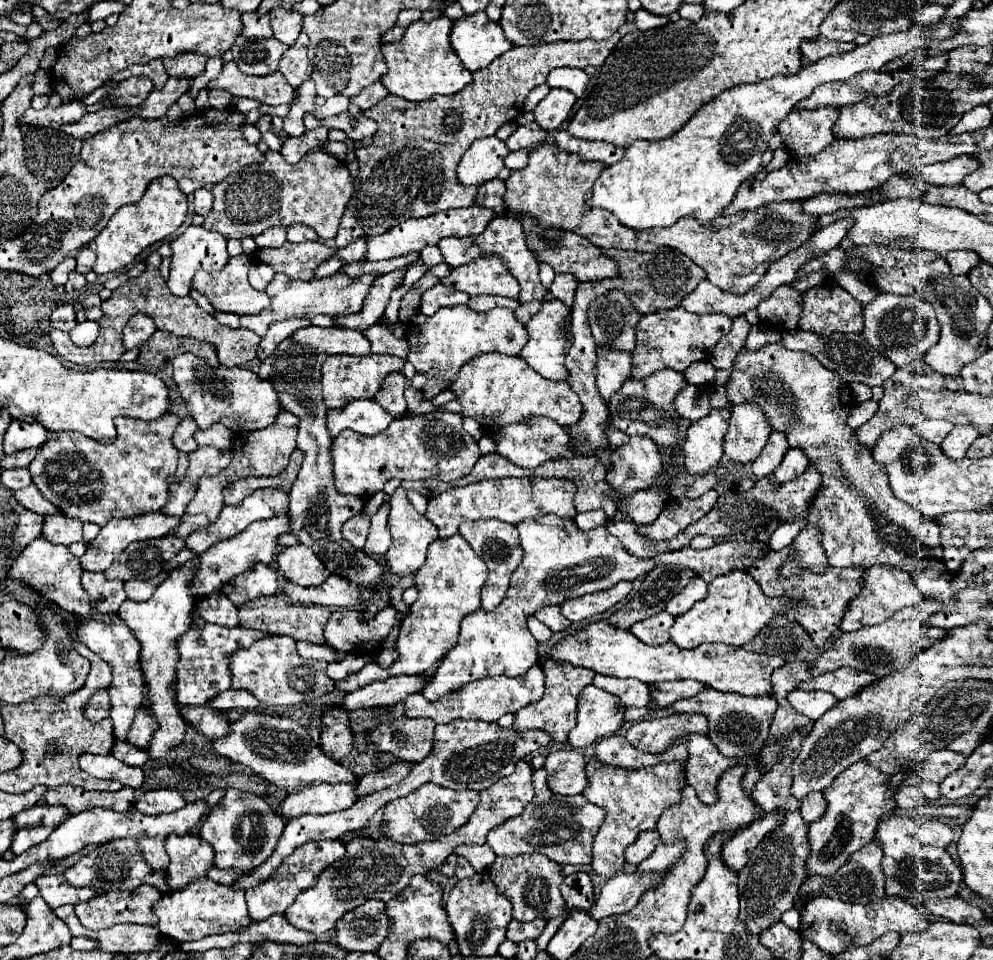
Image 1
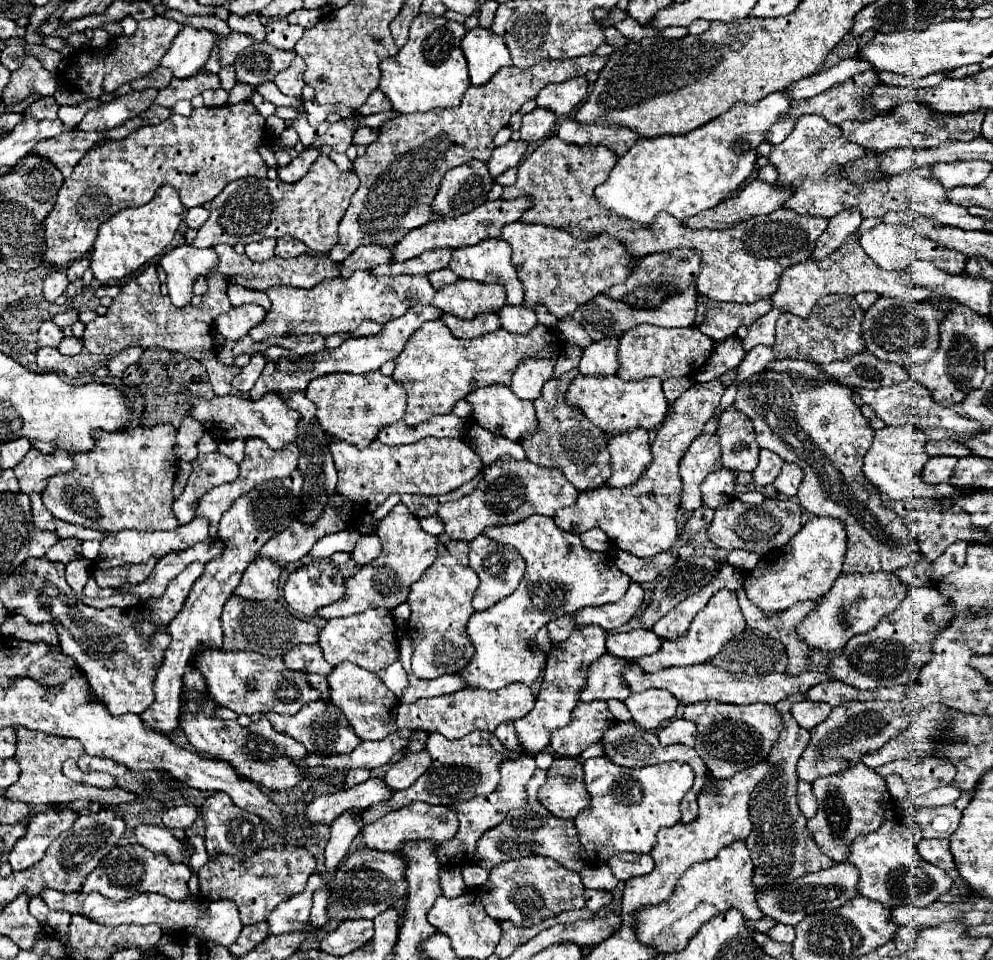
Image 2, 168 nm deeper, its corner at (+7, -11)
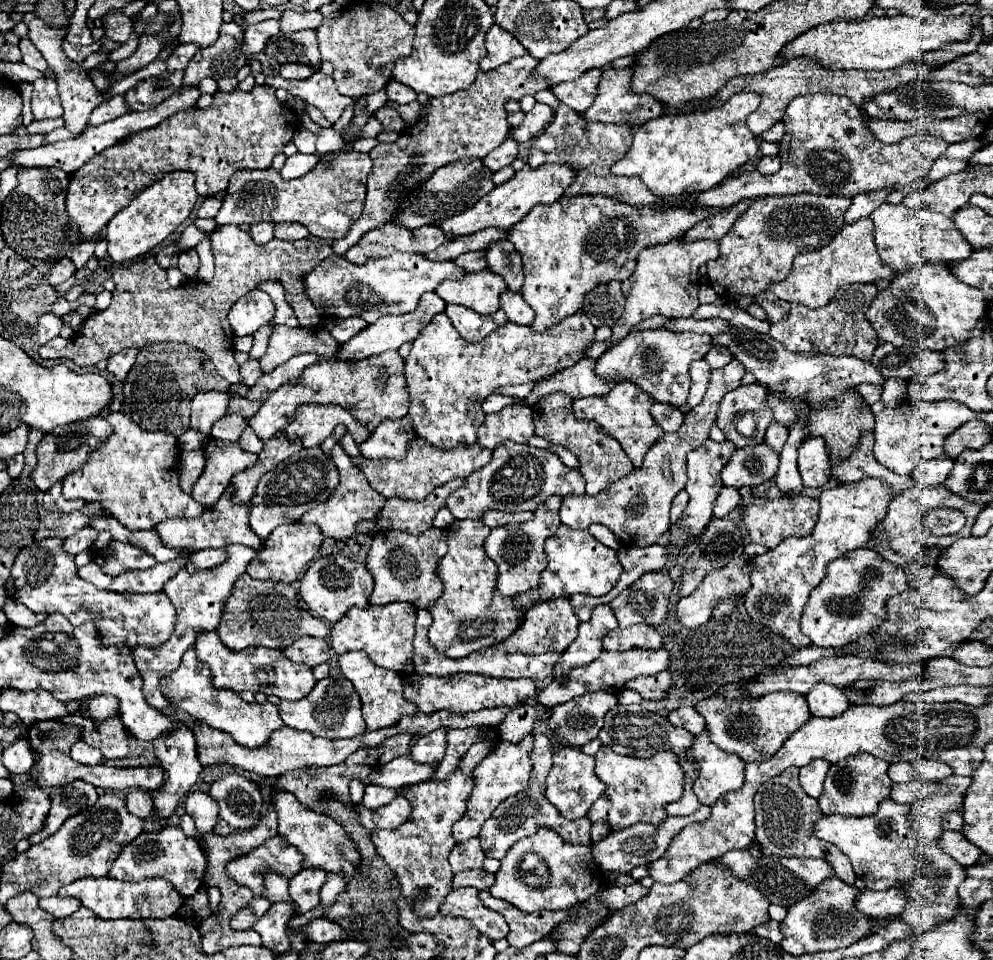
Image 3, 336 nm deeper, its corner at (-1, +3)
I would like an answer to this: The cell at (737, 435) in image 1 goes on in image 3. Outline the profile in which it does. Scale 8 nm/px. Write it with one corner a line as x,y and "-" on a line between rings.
749,384
749,386
739,386
733,392
727,392
719,404
717,412
717,426
723,430
725,438
731,440
737,448
745,446
757,446
765,438
765,430
771,424
771,408
765,402
767,388
759,384

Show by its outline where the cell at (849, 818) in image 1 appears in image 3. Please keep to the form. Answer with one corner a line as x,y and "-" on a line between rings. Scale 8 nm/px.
871,754
847,756
829,766
823,794
819,796
819,806
825,816
841,814
841,816
873,816
883,800
891,798
893,780
887,774
889,764

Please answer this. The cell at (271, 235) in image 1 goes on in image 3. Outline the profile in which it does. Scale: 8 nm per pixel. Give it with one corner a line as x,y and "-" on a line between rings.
259,222
259,224
251,224
251,238
255,240
255,244
263,246
269,240
273,240
273,224
271,222

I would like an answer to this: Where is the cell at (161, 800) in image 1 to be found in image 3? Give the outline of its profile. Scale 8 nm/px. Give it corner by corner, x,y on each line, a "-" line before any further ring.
191,792
185,798
185,812
189,816
193,816
195,824
199,830
213,830
215,820
217,820
217,802
211,800
211,796
207,792

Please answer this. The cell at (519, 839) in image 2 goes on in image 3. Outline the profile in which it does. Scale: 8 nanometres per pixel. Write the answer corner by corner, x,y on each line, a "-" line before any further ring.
537,734
535,736
535,748
531,752
531,762
533,762
533,772
531,772
531,780
529,780
529,788
523,794
515,794
507,800
503,800
495,812
491,814
491,818
483,824
479,840
481,840
481,848
485,852
485,856
489,858
503,858
507,854
507,850
519,842
525,836
533,836
539,828
549,828
555,830
563,840
571,842
571,844
591,844
591,822
589,818
579,818
579,820
567,820
563,818
563,814
545,798
545,778
551,770
553,764
553,750
549,744
549,738
545,734

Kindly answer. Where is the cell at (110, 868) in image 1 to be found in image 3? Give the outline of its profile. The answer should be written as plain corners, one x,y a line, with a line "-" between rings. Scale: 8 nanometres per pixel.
167,826
159,832
141,832
135,840
125,844
119,856
115,858
113,868
109,870
107,876
115,880
129,880
129,882
139,882
139,880
159,876
159,878
169,880
183,898
189,898
203,884
205,864
207,864
205,854
199,842
195,838
183,836
179,826

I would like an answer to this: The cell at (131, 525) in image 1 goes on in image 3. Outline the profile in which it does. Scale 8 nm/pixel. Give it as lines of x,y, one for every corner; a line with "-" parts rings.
225,490
223,496
217,500
215,506
205,508
203,516
199,518
175,518
175,520
163,520
155,526
155,532
159,534
161,542
167,548
191,548
193,552
205,550
205,548
223,548
227,544
245,544
249,548
261,548
261,540
251,532
247,524
247,504
233,504
231,492

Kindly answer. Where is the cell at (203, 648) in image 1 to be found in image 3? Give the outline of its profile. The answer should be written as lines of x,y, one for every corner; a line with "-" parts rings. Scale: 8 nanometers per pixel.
45,538
39,540
23,552
19,552
11,576
9,576
9,596
15,602
25,604
33,612
63,614
71,624
95,624
101,644
127,644
127,648
159,648
174,632
177,620
175,606
165,592
159,594
119,594
97,590
87,584
79,574
71,554
63,552
63,540

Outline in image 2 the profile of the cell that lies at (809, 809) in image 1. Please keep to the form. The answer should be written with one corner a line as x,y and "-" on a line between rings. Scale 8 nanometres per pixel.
799,780
799,784
797,784
797,802
799,802
799,808
801,808
805,818
813,818
815,816
817,802
815,802
815,796
811,792
811,784
809,782

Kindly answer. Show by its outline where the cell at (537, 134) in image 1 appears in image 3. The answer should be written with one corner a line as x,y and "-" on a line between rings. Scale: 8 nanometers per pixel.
509,136
499,148
495,148
493,152
489,152
489,154
483,158
483,162
485,162
485,166
487,166
489,170
497,172
497,170
501,170
503,166
511,166
513,160
517,158
517,152
519,152
519,142
515,142
515,138

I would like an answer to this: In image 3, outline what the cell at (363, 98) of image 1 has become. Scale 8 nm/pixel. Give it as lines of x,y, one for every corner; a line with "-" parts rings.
391,80
387,84
387,100
399,102
399,104
409,104
409,102
417,100
417,94
409,86
405,86
405,84
397,82
397,80

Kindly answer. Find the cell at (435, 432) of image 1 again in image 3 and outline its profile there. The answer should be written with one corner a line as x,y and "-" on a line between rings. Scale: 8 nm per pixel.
349,432
343,434
343,438
337,442
347,456
351,458
351,462
365,474
367,482
371,484
373,490
377,490
379,494
383,494
385,498
415,498
415,500
423,500
427,494
431,494
437,486
453,480
453,478
467,478
469,474
473,474
475,470
483,468
489,460
491,460
491,450
489,448
481,448
479,444
459,444
457,448
451,450
441,450
435,444
423,440
423,438
413,438
407,446
407,454
403,460
391,460
391,458
381,458
381,460
369,460
365,458
355,440
351,438

